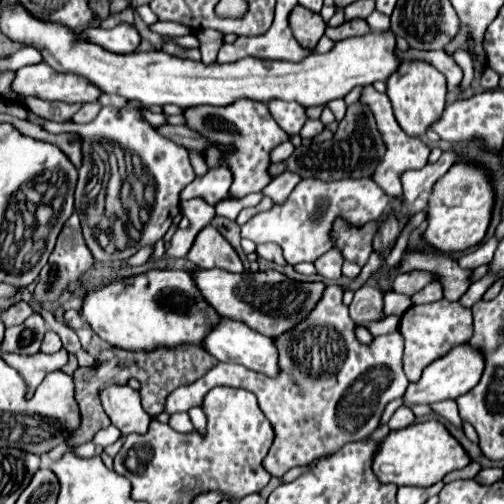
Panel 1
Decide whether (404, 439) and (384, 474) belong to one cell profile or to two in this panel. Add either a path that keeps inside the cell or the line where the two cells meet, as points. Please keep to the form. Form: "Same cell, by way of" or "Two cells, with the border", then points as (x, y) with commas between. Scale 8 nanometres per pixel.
Same cell, by way of (377, 466), (380, 474)

